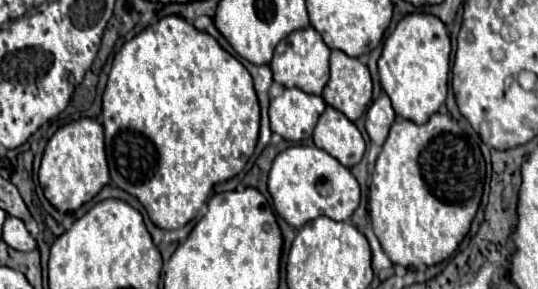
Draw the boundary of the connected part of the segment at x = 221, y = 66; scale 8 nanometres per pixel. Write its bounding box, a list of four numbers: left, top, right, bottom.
[102,16,260,230]

